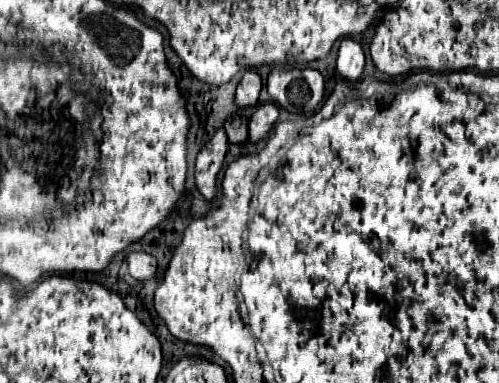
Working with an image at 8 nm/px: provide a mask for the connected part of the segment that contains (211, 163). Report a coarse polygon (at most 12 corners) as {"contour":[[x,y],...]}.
{"contour":[[219,129],[197,155],[195,183],[199,193],[217,197],[217,175],[229,143]]}

